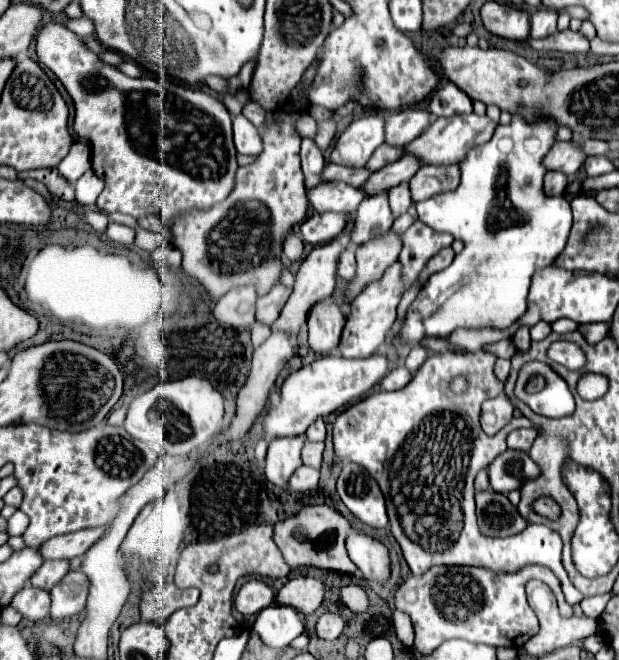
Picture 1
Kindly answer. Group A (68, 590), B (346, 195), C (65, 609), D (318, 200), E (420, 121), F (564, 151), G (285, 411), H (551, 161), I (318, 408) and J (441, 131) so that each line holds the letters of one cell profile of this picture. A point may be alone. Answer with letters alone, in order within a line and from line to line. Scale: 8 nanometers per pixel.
A C
B D
E
F H
G I
J

